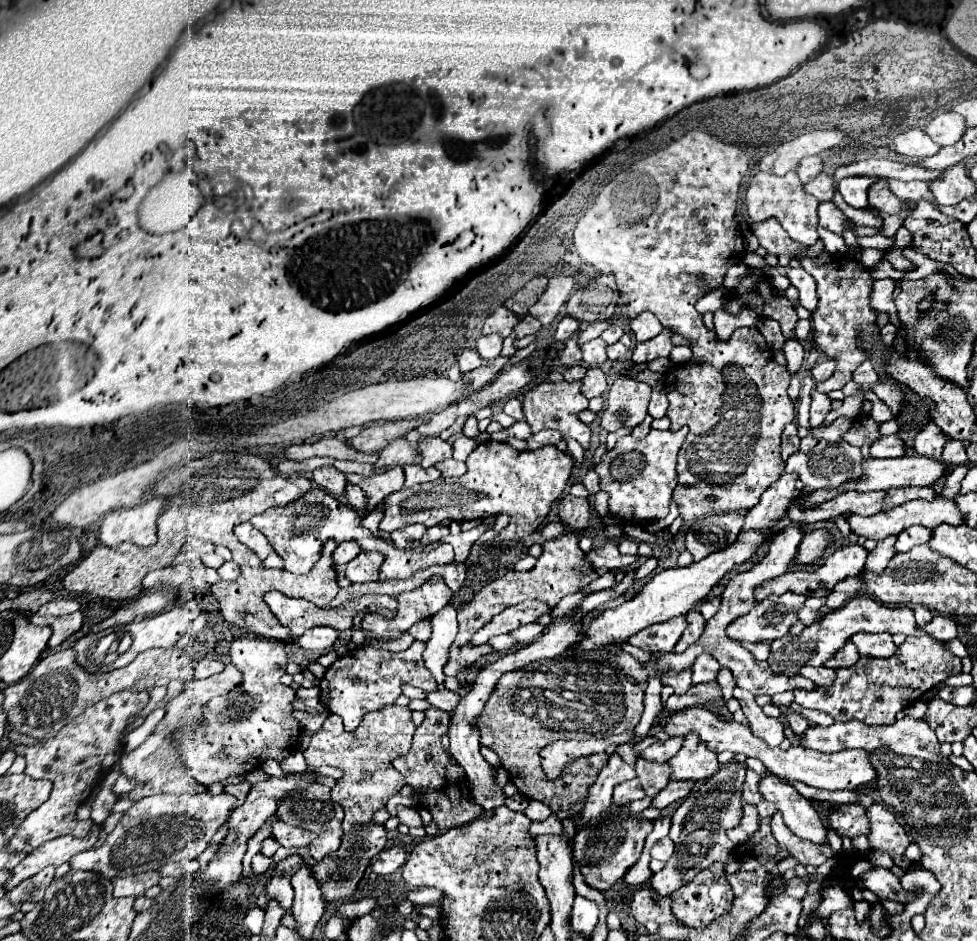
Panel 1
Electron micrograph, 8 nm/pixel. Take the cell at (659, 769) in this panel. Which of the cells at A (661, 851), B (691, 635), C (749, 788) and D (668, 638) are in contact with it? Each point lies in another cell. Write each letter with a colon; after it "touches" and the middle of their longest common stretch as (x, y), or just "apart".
A: apart
B: apart
C: apart
D: apart

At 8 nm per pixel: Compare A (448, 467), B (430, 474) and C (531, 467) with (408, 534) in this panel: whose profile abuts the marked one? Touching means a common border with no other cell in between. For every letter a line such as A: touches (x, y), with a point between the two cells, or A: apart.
A: apart
B: apart
C: touches (409, 524)

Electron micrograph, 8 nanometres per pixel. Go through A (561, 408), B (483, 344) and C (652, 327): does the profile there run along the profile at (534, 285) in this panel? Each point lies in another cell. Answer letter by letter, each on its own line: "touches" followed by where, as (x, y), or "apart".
A: apart
B: apart
C: apart

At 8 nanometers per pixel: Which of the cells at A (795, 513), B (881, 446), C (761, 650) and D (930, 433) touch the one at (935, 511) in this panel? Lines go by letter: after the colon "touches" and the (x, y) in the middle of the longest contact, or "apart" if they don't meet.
A: touches (864, 515)
B: apart
C: apart
D: apart

